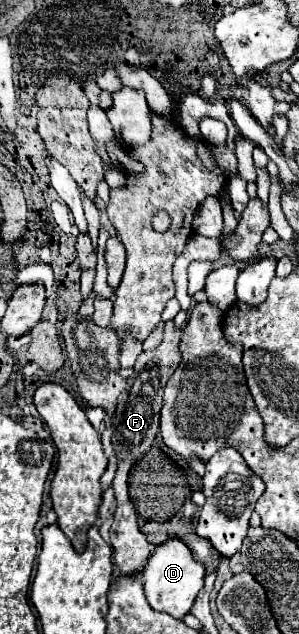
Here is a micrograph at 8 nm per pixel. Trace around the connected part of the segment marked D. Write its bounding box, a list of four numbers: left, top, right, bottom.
[141,538,205,618]

